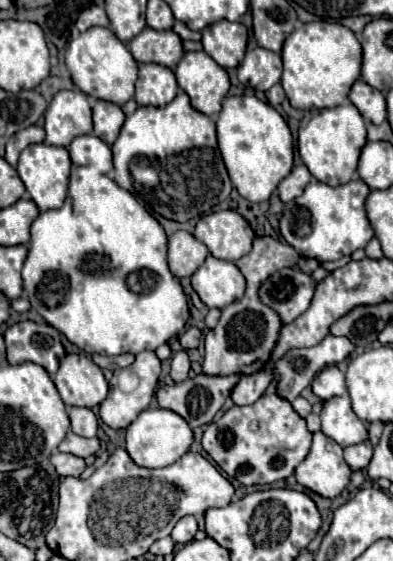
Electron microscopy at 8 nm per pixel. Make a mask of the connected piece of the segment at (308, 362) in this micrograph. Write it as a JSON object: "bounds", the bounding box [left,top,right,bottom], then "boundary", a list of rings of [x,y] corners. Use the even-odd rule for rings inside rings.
{"bounds":[269,334,353,402],"boundary":[[[331,334],[317,346],[289,350],[283,360],[269,362],[269,366],[275,366],[279,372],[277,394],[287,402],[293,402],[321,368],[343,362],[351,352],[353,342],[349,342],[349,338],[337,338]]]}

